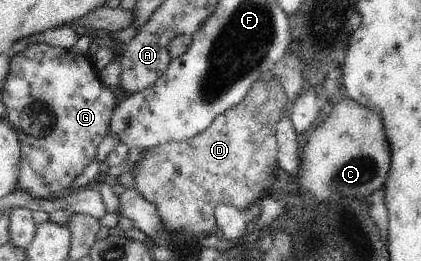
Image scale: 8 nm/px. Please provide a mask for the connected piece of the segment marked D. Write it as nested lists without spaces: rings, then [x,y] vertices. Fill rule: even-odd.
[[[277,78],[255,80],[237,105],[218,115],[202,132],[180,142],[169,142],[141,151],[140,162],[132,169],[134,188],[143,199],[155,204],[157,215],[171,231],[189,231],[196,236],[211,237],[212,242],[218,230],[216,211],[230,206],[242,210],[268,195],[280,168],[276,133],[285,105],[285,90]]]

